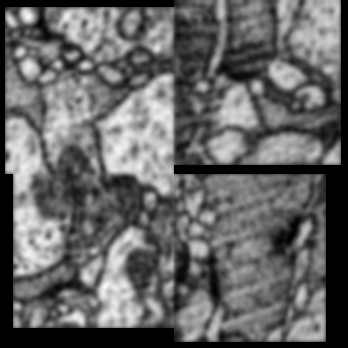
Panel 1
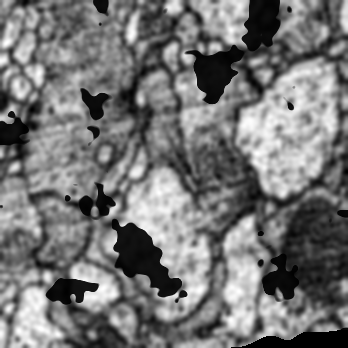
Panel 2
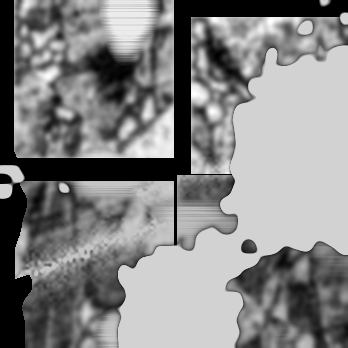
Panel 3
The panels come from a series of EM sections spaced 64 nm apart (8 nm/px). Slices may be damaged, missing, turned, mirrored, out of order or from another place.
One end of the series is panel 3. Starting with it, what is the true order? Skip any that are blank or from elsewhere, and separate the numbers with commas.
3, 1, 2

